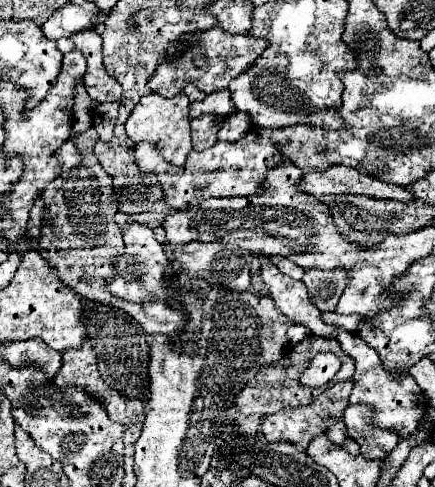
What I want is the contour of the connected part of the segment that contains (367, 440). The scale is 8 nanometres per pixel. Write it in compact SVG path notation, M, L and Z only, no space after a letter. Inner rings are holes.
M348 405L348 409L344 411L344 425L348 437L352 437L360 445L360 453L366 459L382 461L398 445L398 435L388 429L372 429L372 415L372 409L366 405Z

